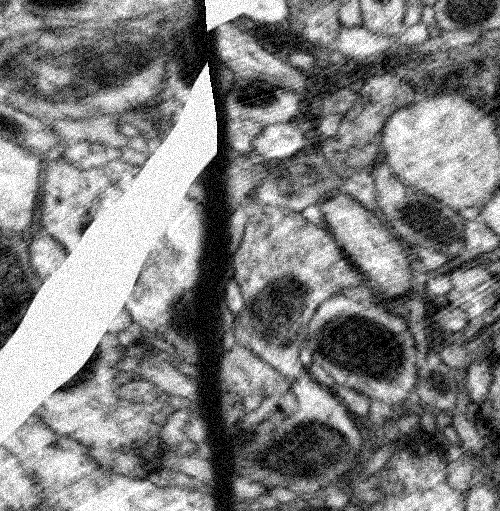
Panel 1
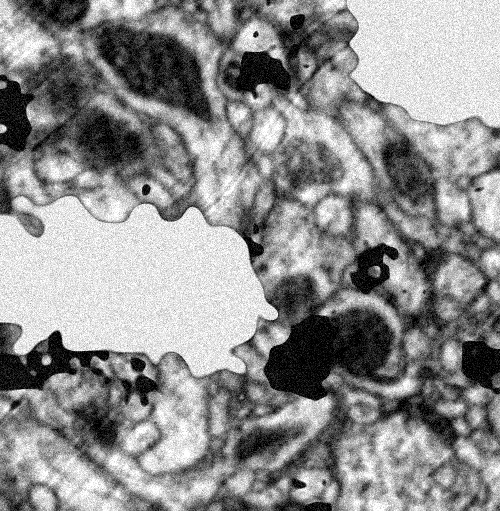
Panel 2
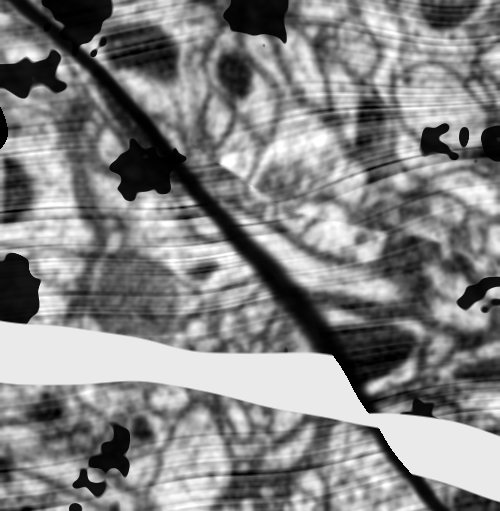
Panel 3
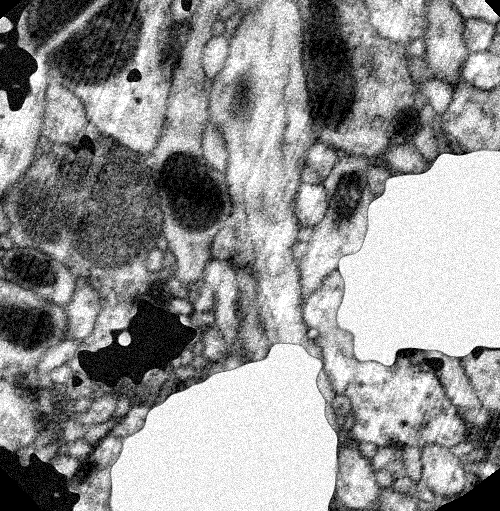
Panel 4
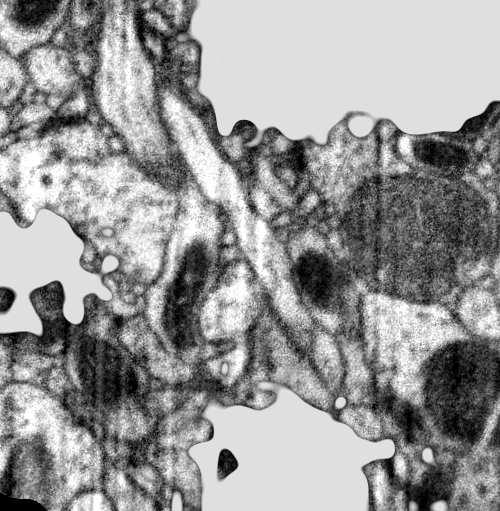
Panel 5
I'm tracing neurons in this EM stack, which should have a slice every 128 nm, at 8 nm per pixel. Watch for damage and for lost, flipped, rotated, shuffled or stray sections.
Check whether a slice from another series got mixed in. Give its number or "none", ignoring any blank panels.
none

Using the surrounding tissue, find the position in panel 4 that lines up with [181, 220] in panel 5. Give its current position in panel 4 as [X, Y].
[301, 315]

